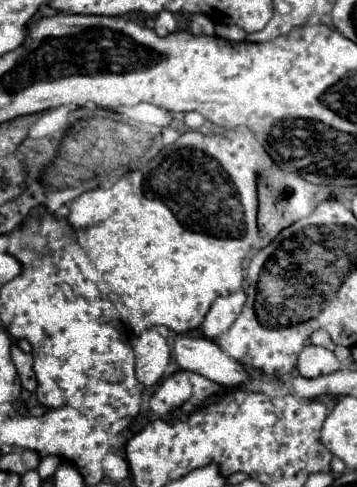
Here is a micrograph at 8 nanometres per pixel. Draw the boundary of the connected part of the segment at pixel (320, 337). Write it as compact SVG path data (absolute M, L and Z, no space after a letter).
M318 329L318 331L314 331L312 335L310 335L310 341L314 343L314 345L322 345L322 347L326 347L326 349L336 349L336 343L330 339L330 333L328 331L324 331L324 329Z

